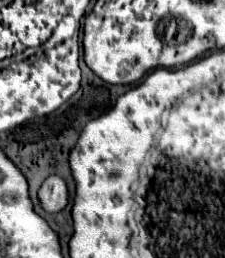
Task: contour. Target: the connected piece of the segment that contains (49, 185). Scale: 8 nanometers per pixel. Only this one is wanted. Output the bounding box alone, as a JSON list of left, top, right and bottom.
[38,175,68,213]

